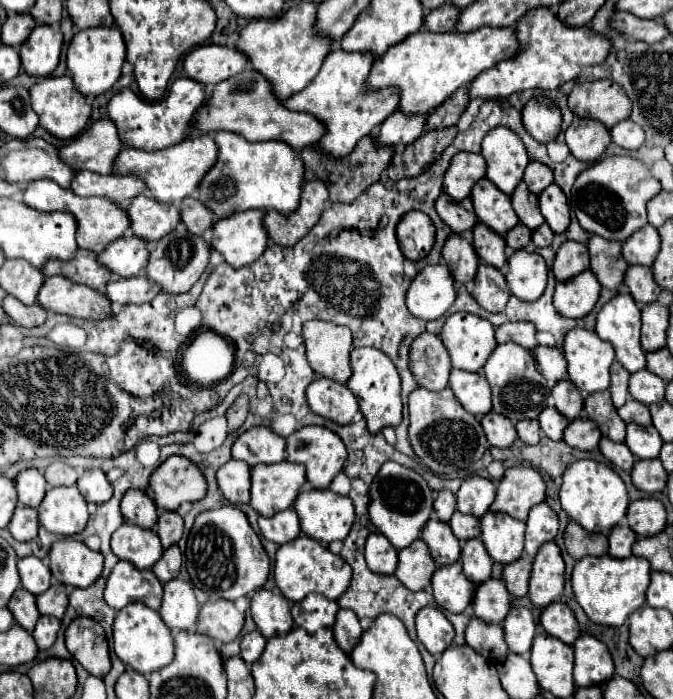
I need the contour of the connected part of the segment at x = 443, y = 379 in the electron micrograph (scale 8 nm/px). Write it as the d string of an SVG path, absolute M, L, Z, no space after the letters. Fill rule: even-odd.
M421 334L413 340L409 350L409 368L419 386L429 390L447 388L451 360L437 334Z

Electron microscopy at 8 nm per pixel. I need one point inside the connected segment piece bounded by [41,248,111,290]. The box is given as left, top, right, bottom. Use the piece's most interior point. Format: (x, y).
(83, 268)

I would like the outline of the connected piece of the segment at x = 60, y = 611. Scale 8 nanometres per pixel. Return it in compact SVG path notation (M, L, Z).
M53 582L53 586L47 592L37 596L37 608L41 614L47 614L47 616L63 618L67 604L69 604L69 598L67 598L65 586L59 582Z

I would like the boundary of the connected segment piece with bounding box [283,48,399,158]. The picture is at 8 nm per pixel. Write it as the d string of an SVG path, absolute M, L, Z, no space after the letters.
M333 48L325 56L323 66L313 82L283 102L285 108L293 112L313 114L317 120L323 122L325 134L317 144L313 144L313 148L319 150L323 156L349 156L363 136L369 136L389 114L395 112L399 102L397 88L385 88L379 92L365 90L365 78L371 70L371 64L373 56L369 52L345 52L341 48Z

